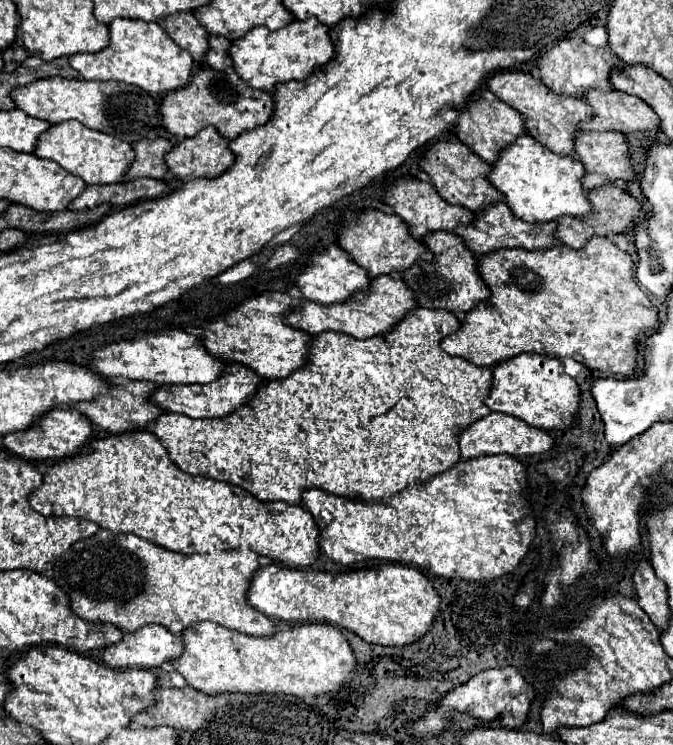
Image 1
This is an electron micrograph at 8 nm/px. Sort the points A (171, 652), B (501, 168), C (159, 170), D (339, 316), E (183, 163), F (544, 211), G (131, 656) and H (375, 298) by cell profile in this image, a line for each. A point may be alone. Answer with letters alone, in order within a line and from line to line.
A G
B F
C
D H
E

